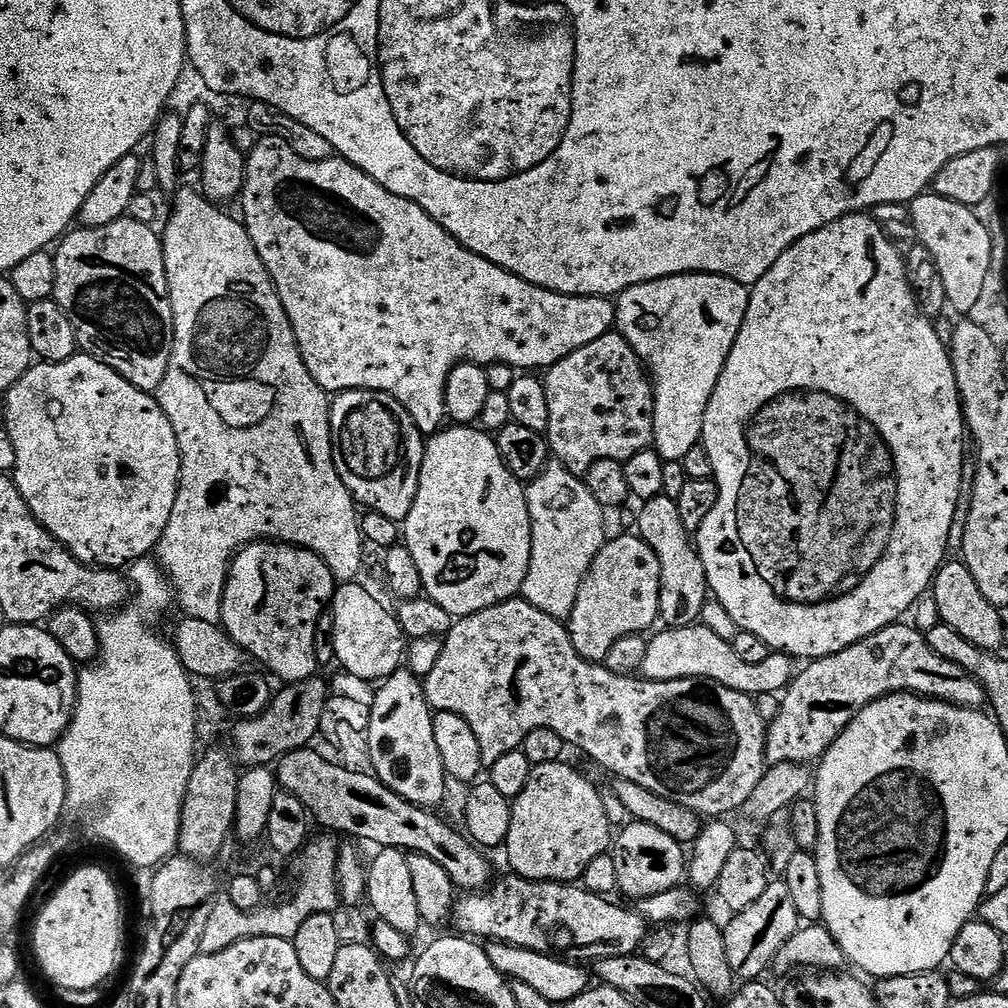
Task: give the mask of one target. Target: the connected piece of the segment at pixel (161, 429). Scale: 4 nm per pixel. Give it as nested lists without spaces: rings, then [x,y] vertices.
[[[77,354],[66,358],[66,362],[46,364],[33,363],[32,367],[14,382],[14,386],[3,397],[5,402],[5,420],[3,427],[10,434],[10,442],[14,442],[14,466],[10,476],[16,489],[22,494],[26,506],[58,543],[67,548],[69,554],[83,564],[109,570],[124,570],[143,560],[149,554],[155,553],[156,545],[160,543],[162,534],[170,522],[170,514],[174,510],[174,502],[178,498],[178,482],[180,481],[180,451],[178,438],[174,434],[174,426],[170,426],[170,418],[162,410],[159,400],[150,392],[143,392],[138,386],[126,382],[122,374],[110,370],[98,358],[87,354]]]

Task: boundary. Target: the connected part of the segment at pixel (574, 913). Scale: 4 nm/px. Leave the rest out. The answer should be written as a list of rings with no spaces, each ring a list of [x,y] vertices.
[[[507,875],[501,880],[499,877],[487,890],[469,891],[455,901],[451,919],[456,920],[460,927],[457,929],[463,935],[469,938],[485,936],[488,942],[500,941],[547,953],[550,948],[548,935],[552,928],[561,928],[572,939],[576,947],[575,959],[580,962],[635,956],[643,949],[650,925],[639,911],[632,909],[631,912],[620,904],[611,904],[613,901],[609,897],[594,894],[576,882],[563,884]]]

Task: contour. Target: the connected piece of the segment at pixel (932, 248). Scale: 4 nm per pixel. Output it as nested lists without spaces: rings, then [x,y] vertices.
[[[925,194],[913,200],[910,211],[912,228],[921,246],[936,263],[936,272],[940,275],[949,306],[956,312],[964,312],[960,314],[971,313],[974,302],[978,302],[982,294],[982,286],[986,286],[986,274],[990,274],[992,239],[986,226],[973,209],[935,194]]]

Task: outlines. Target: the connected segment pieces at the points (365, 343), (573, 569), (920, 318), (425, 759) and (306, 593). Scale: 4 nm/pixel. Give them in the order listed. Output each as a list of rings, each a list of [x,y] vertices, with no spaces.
[[[261,136],[255,142],[257,144],[253,146],[252,153],[249,151],[246,156],[244,191],[238,197],[238,205],[240,204],[241,210],[244,211],[242,223],[247,228],[248,236],[254,242],[254,250],[258,250],[258,258],[262,258],[278,298],[290,318],[296,335],[296,345],[300,347],[306,370],[310,370],[314,382],[318,382],[318,386],[325,392],[339,394],[350,390],[370,390],[390,394],[390,398],[406,406],[421,436],[427,438],[435,436],[445,423],[446,378],[454,366],[504,363],[515,370],[547,370],[553,364],[562,362],[562,358],[574,354],[574,350],[590,346],[594,338],[602,338],[607,332],[613,331],[616,305],[611,299],[602,296],[567,296],[561,292],[551,292],[494,266],[494,262],[486,262],[486,258],[466,250],[466,246],[462,246],[446,229],[438,226],[438,222],[434,222],[434,218],[430,218],[430,214],[426,214],[422,206],[386,190],[386,186],[374,182],[374,178],[358,170],[349,160],[333,158],[310,162],[306,158],[298,158],[298,154],[294,154],[294,150],[290,150],[290,146],[282,142],[282,138]]]
[[[555,462],[527,481],[526,502],[530,510],[532,545],[522,598],[530,602],[530,606],[538,606],[542,614],[550,614],[550,618],[564,622],[574,609],[579,587],[595,556],[605,544],[606,509],[598,504],[581,477]]]
[[[871,215],[843,216],[810,234],[806,234],[806,238],[794,242],[782,253],[778,262],[774,262],[774,266],[770,266],[770,270],[766,270],[766,274],[757,284],[751,285],[748,293],[746,318],[742,318],[742,330],[738,330],[738,338],[734,338],[734,346],[726,358],[726,366],[718,378],[718,386],[714,386],[714,394],[706,406],[706,414],[704,415],[702,445],[708,455],[709,462],[712,464],[712,475],[718,486],[718,502],[714,502],[714,510],[710,510],[706,522],[702,522],[700,531],[695,533],[694,543],[702,558],[702,566],[706,570],[709,593],[719,604],[726,606],[726,614],[730,614],[730,618],[734,618],[739,631],[748,631],[750,634],[757,635],[771,651],[784,652],[793,658],[801,656],[801,661],[804,662],[821,660],[827,656],[838,654],[842,650],[854,646],[860,640],[872,636],[878,630],[888,627],[889,624],[897,623],[903,617],[900,615],[903,612],[905,615],[911,609],[912,603],[923,592],[931,589],[932,582],[936,578],[936,571],[940,569],[941,564],[945,563],[950,552],[948,547],[950,526],[954,522],[954,510],[958,506],[958,494],[962,486],[962,470],[966,463],[966,457],[964,457],[964,440],[966,444],[964,409],[960,406],[960,395],[954,378],[954,366],[952,365],[949,345],[946,343],[945,337],[943,340],[936,333],[935,326],[920,313],[920,308],[916,305],[916,296],[912,293],[912,284],[908,281],[908,268],[904,265],[899,250],[892,245],[892,240],[884,233],[883,226],[868,216]]]
[[[401,666],[376,689],[376,697],[370,700],[371,712],[366,729],[367,763],[376,777],[394,790],[394,794],[419,808],[435,809],[435,804],[444,800],[446,773],[442,754],[438,754],[438,741],[434,739],[434,713],[424,693],[421,677]]]
[[[245,544],[228,566],[220,624],[253,661],[269,668],[285,685],[317,675],[314,634],[318,618],[331,605],[338,581],[312,552],[291,544]]]

